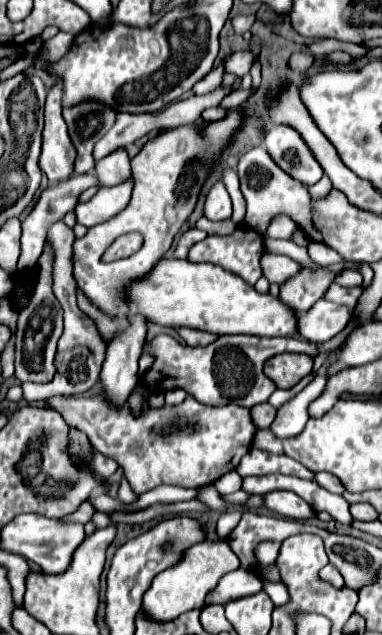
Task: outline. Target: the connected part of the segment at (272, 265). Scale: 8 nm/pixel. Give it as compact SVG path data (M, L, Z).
M264 255L262 257L262 269L264 269L264 277L268 279L268 283L284 283L284 279L290 279L292 275L296 275L296 271L300 271L300 265L286 257L286 255Z

